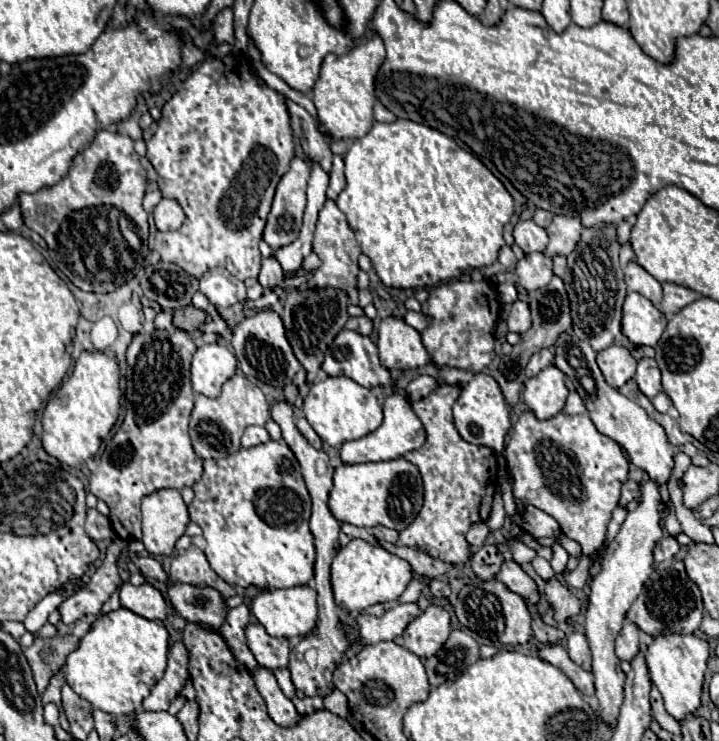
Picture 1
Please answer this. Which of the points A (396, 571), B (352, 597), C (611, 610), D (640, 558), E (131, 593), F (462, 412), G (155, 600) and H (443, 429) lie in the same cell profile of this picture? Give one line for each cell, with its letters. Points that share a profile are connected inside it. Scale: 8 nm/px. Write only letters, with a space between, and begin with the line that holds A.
A B
C D
E G
F
H

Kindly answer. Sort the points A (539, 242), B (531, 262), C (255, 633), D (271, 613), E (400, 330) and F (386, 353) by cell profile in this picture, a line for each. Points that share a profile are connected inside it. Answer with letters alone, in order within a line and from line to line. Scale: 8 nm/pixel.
A
B
C
D
E F

